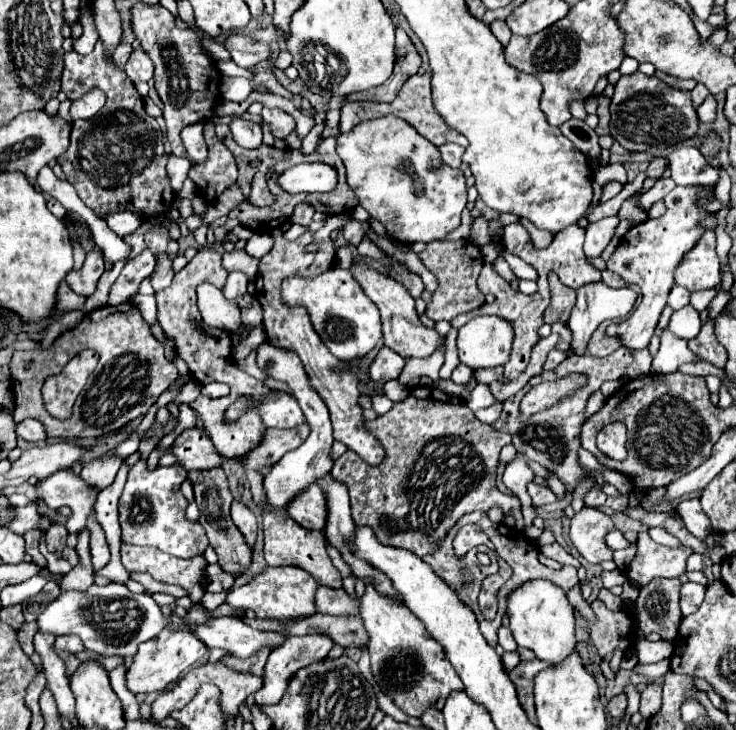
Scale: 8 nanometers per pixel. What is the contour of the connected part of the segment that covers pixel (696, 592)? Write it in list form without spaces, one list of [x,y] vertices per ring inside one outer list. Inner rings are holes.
[[[686,582],[682,584],[682,590],[680,590],[680,610],[684,616],[690,616],[692,612],[696,612],[704,600],[704,592],[706,588],[700,586],[700,584],[694,584],[694,582]]]

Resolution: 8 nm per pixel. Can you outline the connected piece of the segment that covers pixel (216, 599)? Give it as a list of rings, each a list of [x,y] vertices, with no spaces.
[[[231,589],[219,592],[217,594],[205,592],[200,602],[205,608],[207,608],[210,611],[213,611],[226,601],[226,598],[230,591]]]

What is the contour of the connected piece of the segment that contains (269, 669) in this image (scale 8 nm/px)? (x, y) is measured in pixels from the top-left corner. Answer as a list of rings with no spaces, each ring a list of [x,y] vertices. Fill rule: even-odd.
[[[302,636],[302,638],[286,638],[278,648],[272,650],[266,666],[264,666],[264,686],[254,694],[254,702],[260,706],[278,704],[288,688],[288,682],[296,676],[300,668],[306,668],[318,660],[322,660],[334,642],[328,636]]]

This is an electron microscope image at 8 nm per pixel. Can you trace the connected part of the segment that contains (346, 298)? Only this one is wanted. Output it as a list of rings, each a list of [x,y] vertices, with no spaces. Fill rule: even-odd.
[[[330,268],[328,272],[316,278],[286,278],[282,282],[284,304],[288,304],[288,298],[294,302],[292,306],[304,306],[308,310],[314,330],[338,360],[362,358],[370,350],[374,350],[374,346],[382,338],[378,308],[364,294],[364,290],[360,288],[350,270]]]

